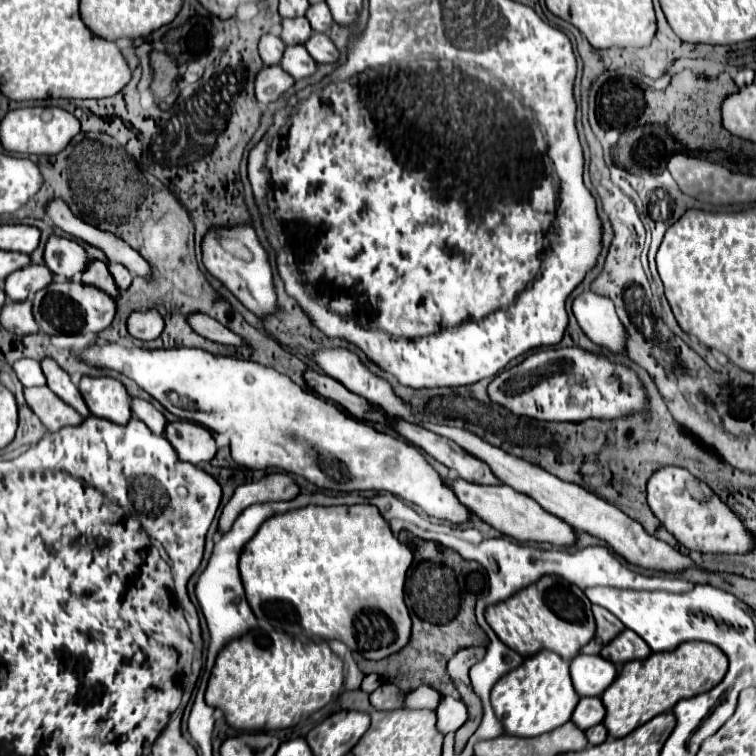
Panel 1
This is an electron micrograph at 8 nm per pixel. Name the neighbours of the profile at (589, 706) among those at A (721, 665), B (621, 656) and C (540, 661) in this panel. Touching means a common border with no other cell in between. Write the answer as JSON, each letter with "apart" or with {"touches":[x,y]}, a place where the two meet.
{"A":{"touches":[604,708]},"B":"apart","C":{"touches":[574,709]}}

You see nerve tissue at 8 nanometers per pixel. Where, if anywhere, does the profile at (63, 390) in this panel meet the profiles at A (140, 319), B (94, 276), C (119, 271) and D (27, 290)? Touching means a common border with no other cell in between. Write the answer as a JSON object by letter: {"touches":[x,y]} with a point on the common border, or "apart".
{"A":"apart","B":"apart","C":"apart","D":"apart"}

